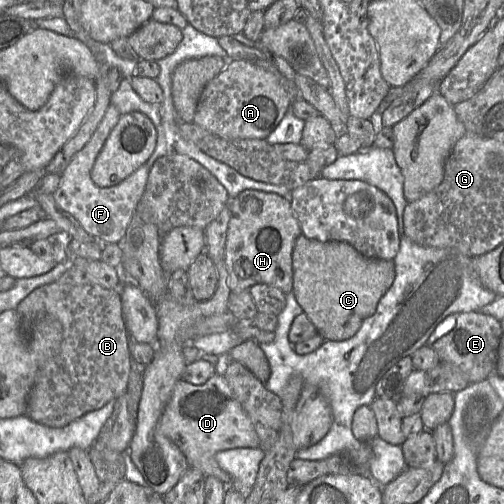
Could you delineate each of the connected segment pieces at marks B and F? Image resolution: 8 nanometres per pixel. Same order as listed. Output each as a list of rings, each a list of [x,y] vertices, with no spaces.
[[[68,266],[57,281],[34,289],[19,303],[16,311],[26,338],[30,337],[32,327],[43,319],[55,319],[62,327],[58,354],[40,367],[28,395],[25,415],[31,420],[44,426],[61,428],[126,392],[132,368],[131,340],[123,318],[119,292],[102,287],[89,279],[84,271]]]
[[[110,104],[89,142],[73,156],[69,165],[60,175],[59,186],[52,194],[55,204],[59,208],[70,213],[88,234],[102,243],[118,244],[125,235],[143,196],[153,165],[144,163],[126,179],[112,187],[101,188],[92,181],[90,173],[95,160],[120,116],[119,111]]]

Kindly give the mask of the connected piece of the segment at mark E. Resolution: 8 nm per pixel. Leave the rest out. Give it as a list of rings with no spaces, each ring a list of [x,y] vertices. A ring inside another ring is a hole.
[[[472,311],[456,315],[454,327],[441,336],[434,345],[428,346],[434,349],[440,360],[458,367],[471,384],[486,380],[495,371],[502,335],[500,322],[493,316]]]

